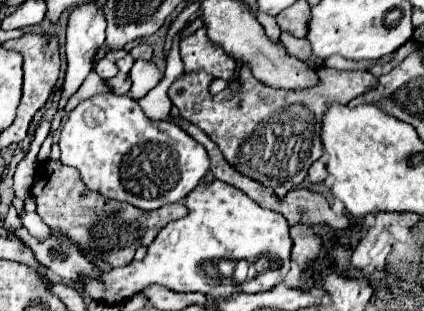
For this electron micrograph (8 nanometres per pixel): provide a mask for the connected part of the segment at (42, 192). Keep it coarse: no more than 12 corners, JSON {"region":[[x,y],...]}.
{"region":[[42,162],[36,212],[86,256],[130,264],[182,202],[146,212]]}

